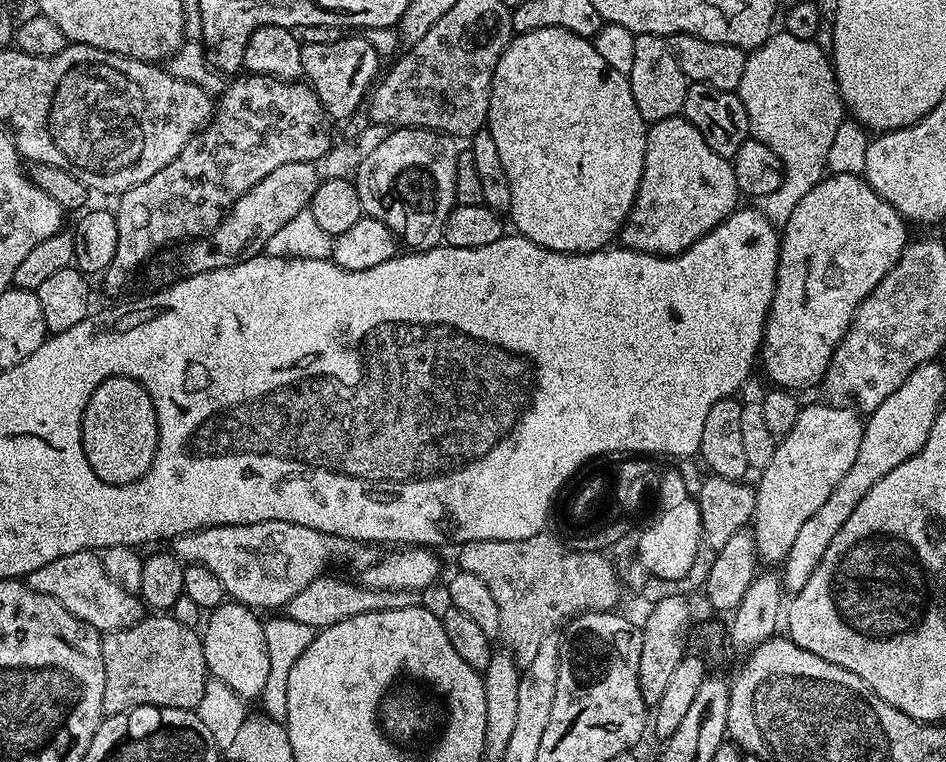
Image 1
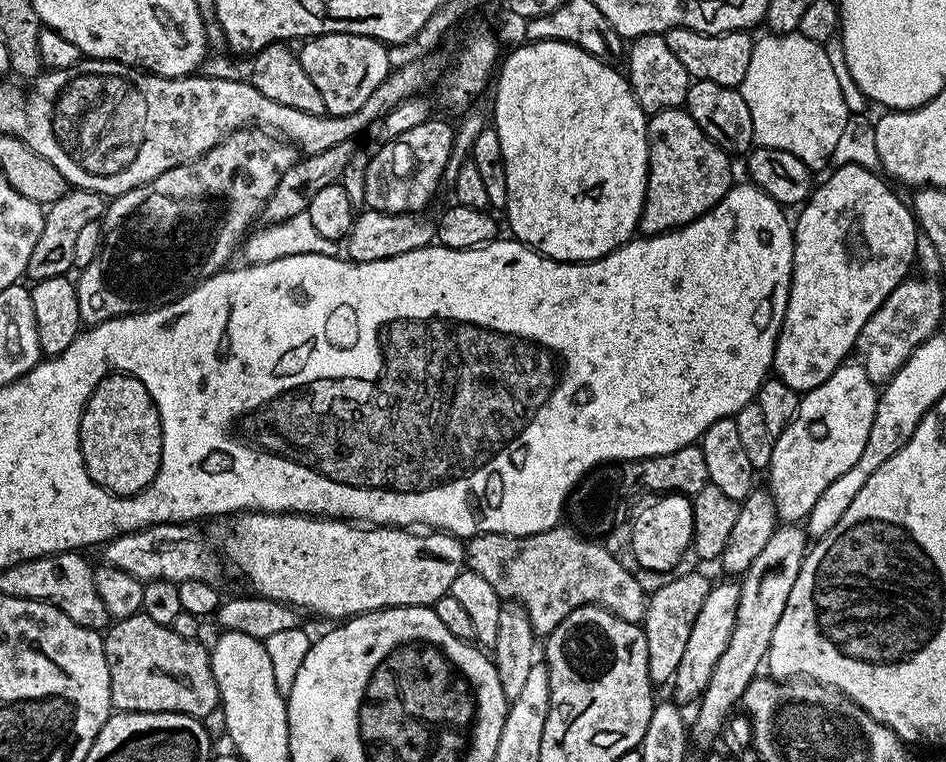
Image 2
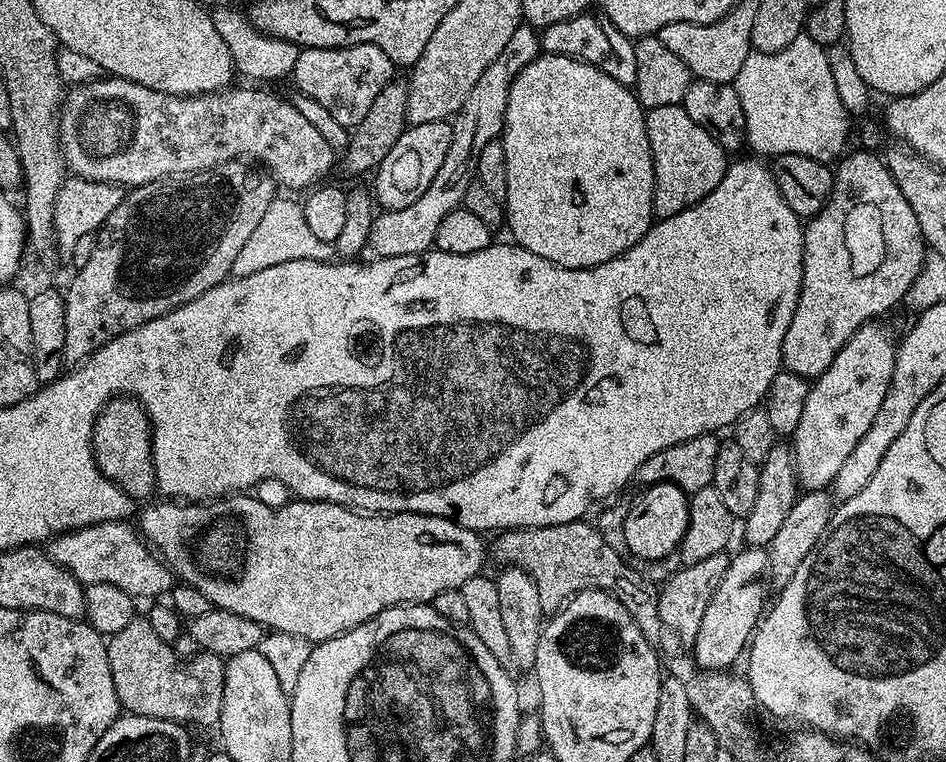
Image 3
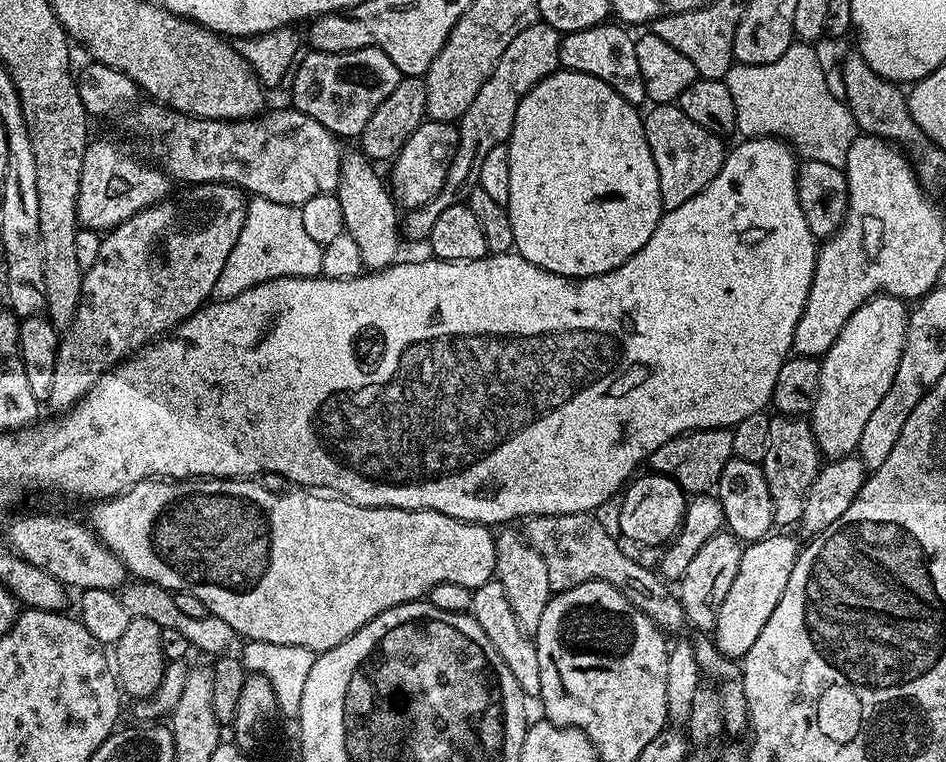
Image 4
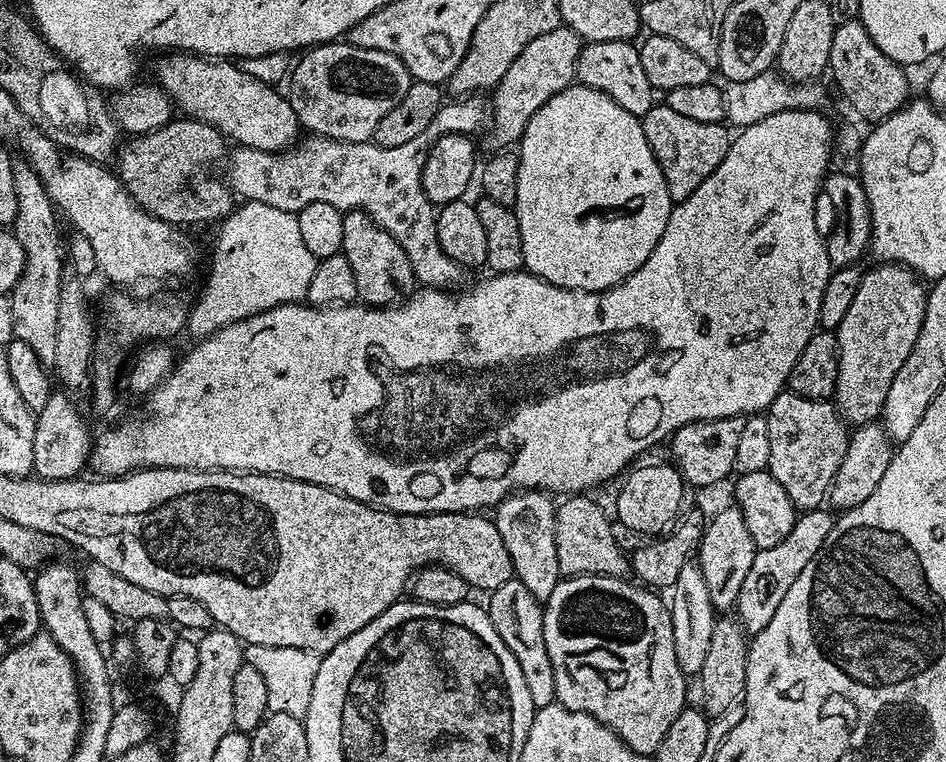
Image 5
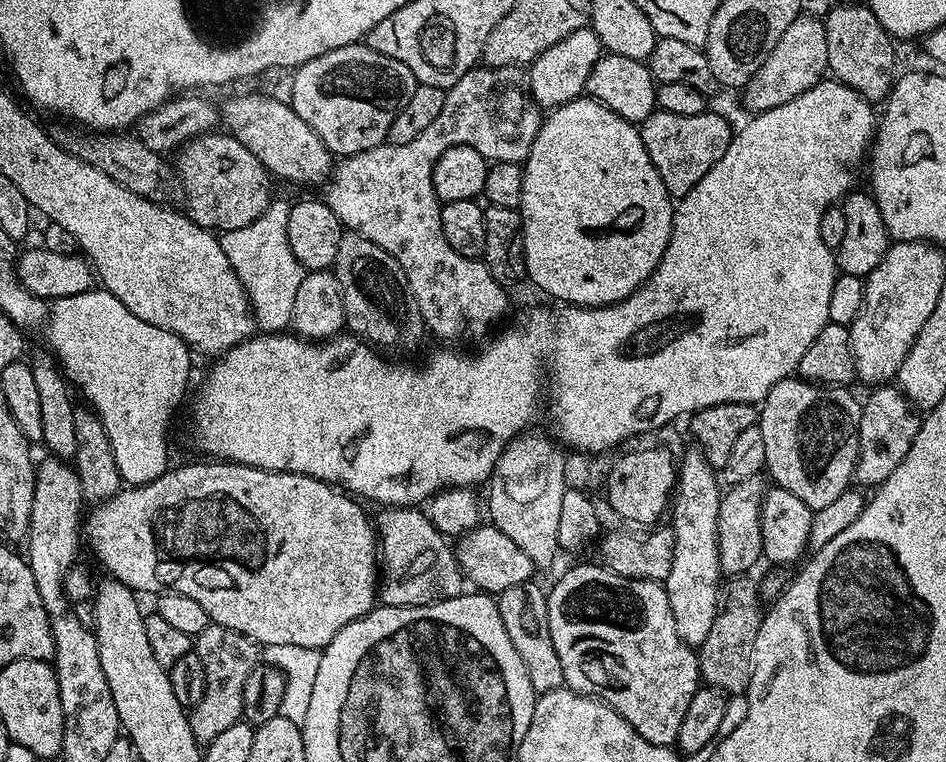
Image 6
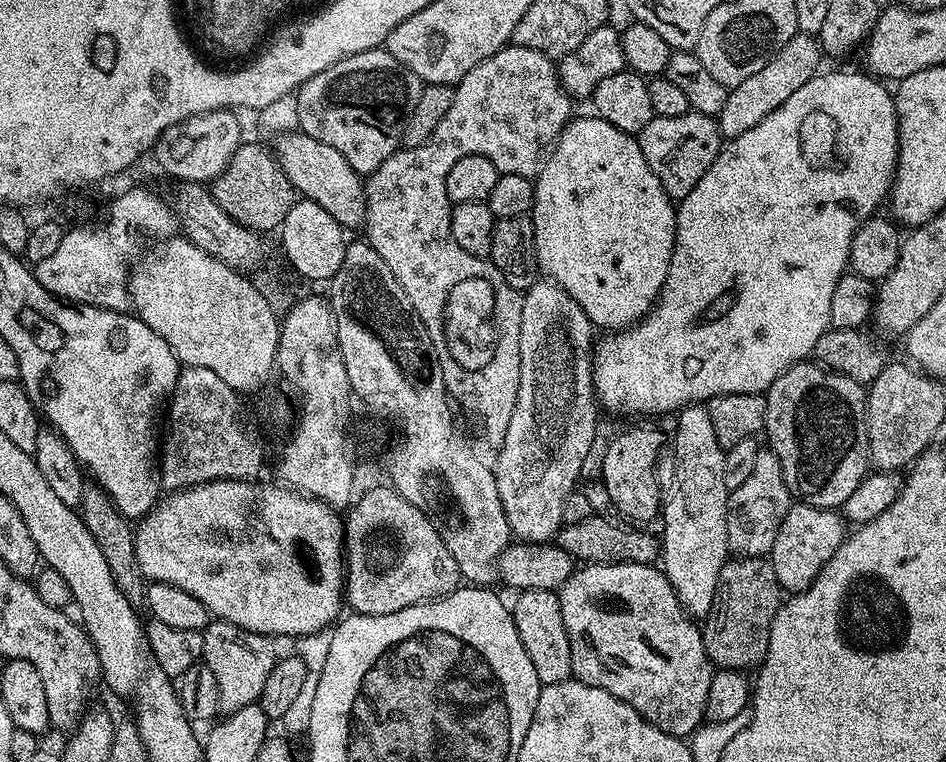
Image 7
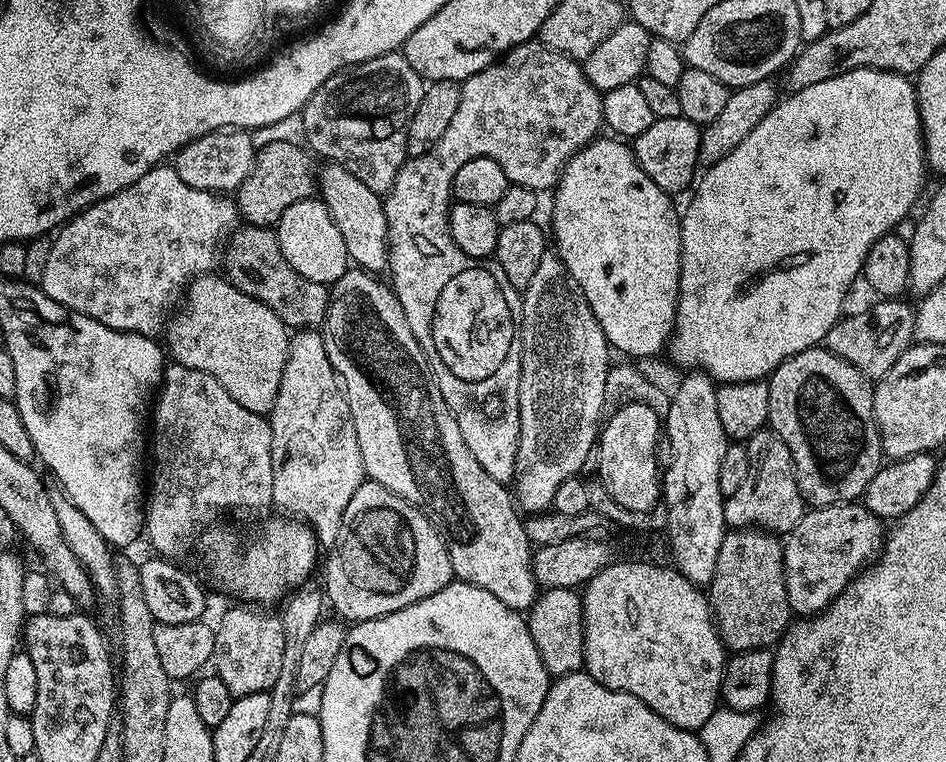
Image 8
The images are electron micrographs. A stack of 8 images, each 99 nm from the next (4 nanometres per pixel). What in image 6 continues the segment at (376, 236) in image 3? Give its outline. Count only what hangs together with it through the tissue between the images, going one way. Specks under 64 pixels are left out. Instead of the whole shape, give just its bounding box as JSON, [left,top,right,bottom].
[527,26,601,110]

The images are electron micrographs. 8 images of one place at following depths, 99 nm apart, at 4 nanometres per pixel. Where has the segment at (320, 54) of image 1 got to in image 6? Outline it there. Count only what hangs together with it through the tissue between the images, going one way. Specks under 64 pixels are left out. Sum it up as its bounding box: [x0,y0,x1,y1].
[291,43,417,158]

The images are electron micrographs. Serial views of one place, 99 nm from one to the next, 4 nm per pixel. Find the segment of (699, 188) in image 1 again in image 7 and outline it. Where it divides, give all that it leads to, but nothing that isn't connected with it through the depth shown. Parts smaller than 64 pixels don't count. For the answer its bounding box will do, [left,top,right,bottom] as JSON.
[638,110,722,202]

